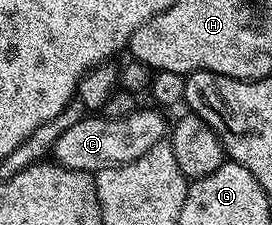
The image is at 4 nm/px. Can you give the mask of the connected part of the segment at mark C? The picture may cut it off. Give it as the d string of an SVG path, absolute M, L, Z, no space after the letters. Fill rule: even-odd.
M137 109L121 119L85 117L58 137L50 155L61 167L95 173L119 163L129 163L142 153L154 149L154 145L165 142L170 131L169 120L164 120L163 110L143 111Z

